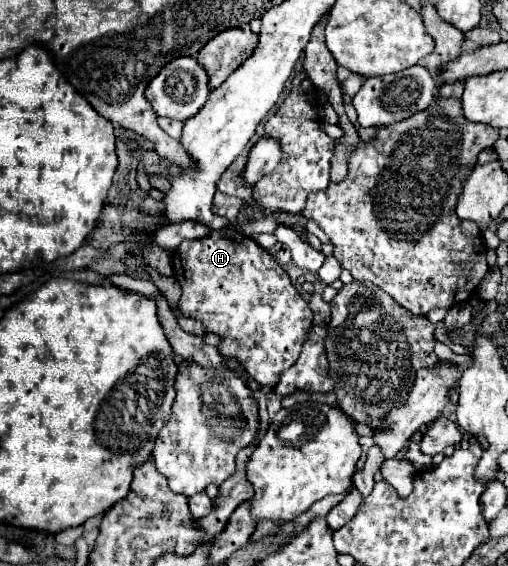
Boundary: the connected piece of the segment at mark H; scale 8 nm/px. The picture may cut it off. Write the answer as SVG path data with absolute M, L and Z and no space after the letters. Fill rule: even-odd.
M230 226L212 230L200 240L184 240L174 250L172 262L174 278L182 288L182 298L178 302L180 312L200 320L208 332L214 332L222 338L218 350L224 358L236 358L258 384L274 386L280 374L298 360L306 332L312 326L312 310L292 286L284 268L266 248L258 246L252 238Z

